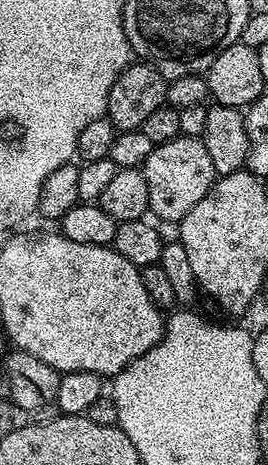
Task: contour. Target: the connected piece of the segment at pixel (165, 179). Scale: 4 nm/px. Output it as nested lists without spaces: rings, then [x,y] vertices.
[[[176,135],[171,141],[156,144],[147,157],[143,168],[147,177],[147,201],[150,212],[158,215],[165,223],[180,224],[182,219],[207,197],[218,178],[215,165],[211,165],[211,156],[207,154],[205,144],[192,135]]]

